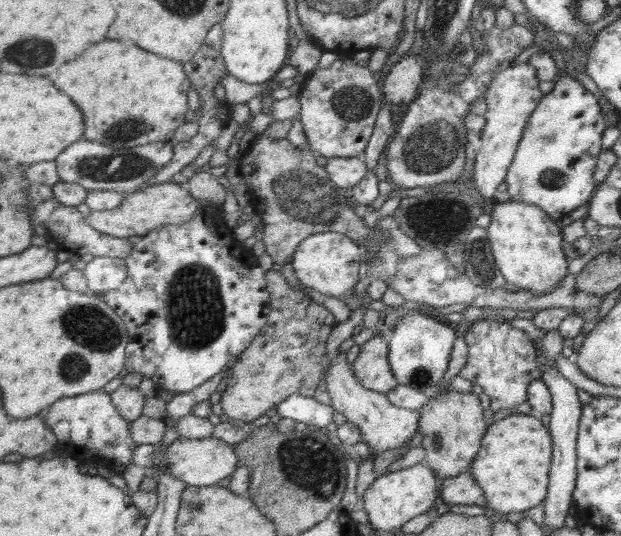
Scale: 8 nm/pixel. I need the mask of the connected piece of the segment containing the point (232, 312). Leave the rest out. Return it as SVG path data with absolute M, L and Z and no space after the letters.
M199 200L199 212L191 220L187 220L183 224L163 224L159 228L153 228L149 234L142 236L139 242L133 243L131 254L125 258L127 278L123 280L123 284L117 290L97 294L99 299L103 299L107 306L112 308L113 314L119 315L125 323L127 335L129 335L125 369L131 373L141 373L144 378L155 381L159 390L165 389L177 393L191 392L213 376L231 371L234 364L239 361L241 354L255 341L255 336L267 322L271 310L269 304L271 297L267 292L265 272L259 267L257 261L258 251L246 248L243 246L243 242L233 238L232 229L221 219L222 210L222 207L209 206L207 202Z

